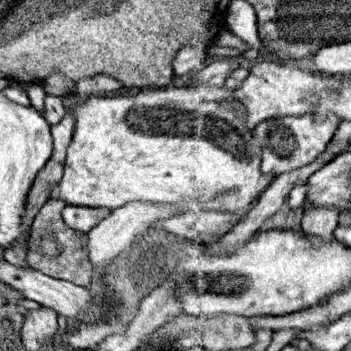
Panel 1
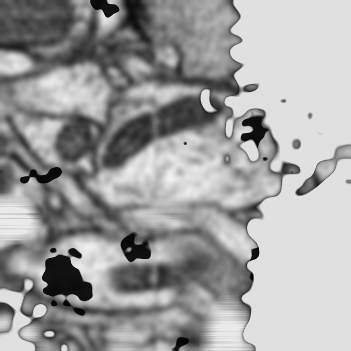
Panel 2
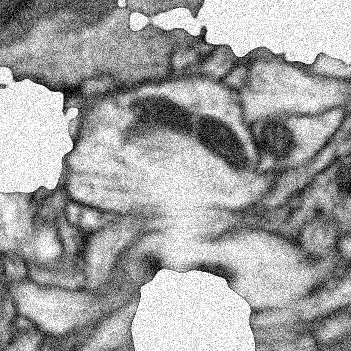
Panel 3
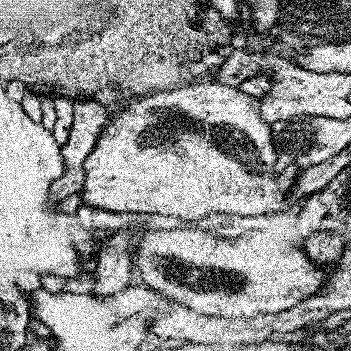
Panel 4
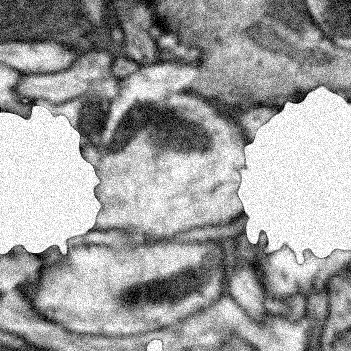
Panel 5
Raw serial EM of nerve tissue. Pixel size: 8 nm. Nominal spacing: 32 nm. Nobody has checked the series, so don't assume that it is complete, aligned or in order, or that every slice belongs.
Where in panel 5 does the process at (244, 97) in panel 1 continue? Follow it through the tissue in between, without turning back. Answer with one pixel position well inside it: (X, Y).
(91, 74)

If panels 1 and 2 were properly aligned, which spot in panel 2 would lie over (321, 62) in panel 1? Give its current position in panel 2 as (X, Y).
(25, 65)

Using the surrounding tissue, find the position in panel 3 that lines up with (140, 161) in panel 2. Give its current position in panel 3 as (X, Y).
(210, 161)

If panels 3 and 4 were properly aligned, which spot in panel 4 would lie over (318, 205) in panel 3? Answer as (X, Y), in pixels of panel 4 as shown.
(325, 209)

